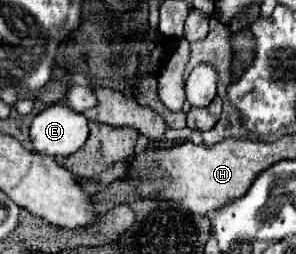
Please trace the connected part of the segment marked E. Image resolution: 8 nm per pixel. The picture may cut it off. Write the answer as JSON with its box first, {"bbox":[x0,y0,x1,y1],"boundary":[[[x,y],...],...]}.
{"bbox":[30,103,88,155],"boundary":[[[56,103],[40,111],[30,127],[34,149],[40,155],[72,155],[88,139],[88,119],[64,103]]]}

